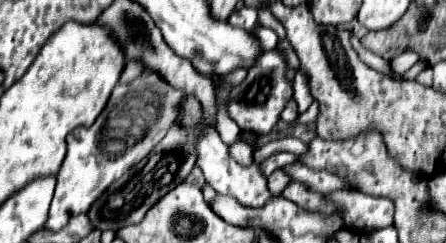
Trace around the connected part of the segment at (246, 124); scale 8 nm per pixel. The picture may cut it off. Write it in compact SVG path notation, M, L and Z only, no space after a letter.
M270 50L266 52L266 56L262 56L262 64L258 64L254 72L248 72L248 76L230 90L228 116L238 124L240 132L254 132L262 136L272 130L272 126L278 122L282 108L286 106L286 100L290 100L292 96L292 84L286 84L284 74L286 74L284 56L276 50Z

